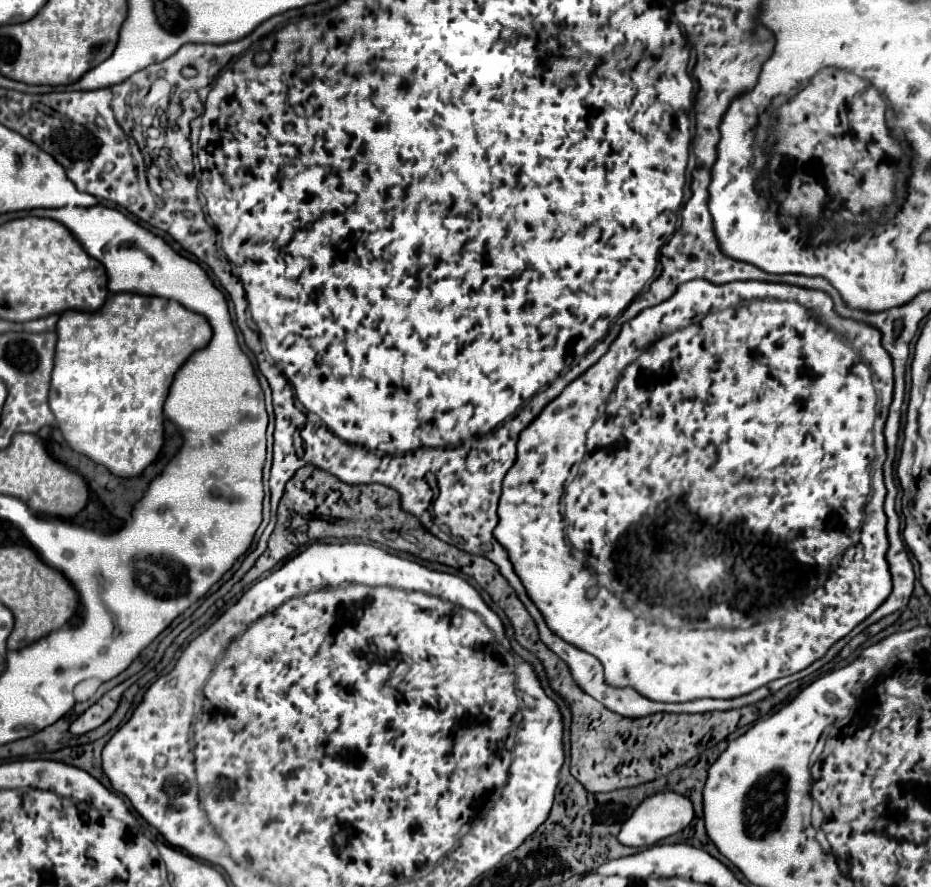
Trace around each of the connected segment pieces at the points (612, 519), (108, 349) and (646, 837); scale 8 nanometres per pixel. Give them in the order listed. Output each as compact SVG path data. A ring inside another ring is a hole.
M694 279L690 283L684 283L670 299L662 301L660 305L648 307L634 319L626 321L622 325L618 339L610 345L608 353L598 363L594 363L590 371L574 379L550 405L542 409L542 415L538 415L538 419L534 419L534 423L530 423L530 427L522 431L518 439L516 463L506 473L502 483L502 497L498 505L500 521L494 529L494 537L510 555L516 575L522 579L526 593L530 595L534 605L542 611L546 625L560 639L566 639L570 645L578 647L580 651L594 655L602 663L604 679L610 687L634 687L640 695L646 695L646 699L654 699L660 703L686 703L686 701L706 699L706 697L734 699L752 693L754 689L774 679L798 673L808 665L812 665L814 661L818 661L820 657L824 657L826 651L836 641L846 637L856 625L860 625L870 613L874 613L892 591L890 565L886 563L888 539L886 539L884 497L887 490L882 475L882 465L887 456L883 430L892 403L892 395L894 395L893 364L890 355L886 355L882 347L882 333L876 327L870 327L868 323L840 317L834 311L832 297L826 291L794 287L788 283L738 281L738 283L716 285L704 279ZM858 529L862 531L860 543L852 545L852 535ZM571 547L576 551L584 551L588 555L590 567L594 569L596 575L582 575L582 569L586 569L588 573L592 571L580 559L573 557ZM834 561L840 561L840 567L832 569L830 579L822 587L818 587L816 577L812 581L812 575L808 575L806 567L802 567L802 565L818 565L818 563L834 563ZM598 575L604 575L608 579L608 585L598 585ZM720 605L726 605L728 609L740 615L736 617L736 621L730 619L732 621L730 625L716 623L714 627L712 623L708 623L708 611Z
M112 293L112 313L106 307L96 311L96 315L66 311L58 319L56 333L58 343L48 403L62 437L76 453L90 457L118 477L140 475L156 459L162 447L162 405L174 373L196 349L202 349L210 341L210 323L172 299L138 293Z
M670 791L656 793L656 795L646 797L636 807L632 817L622 825L618 839L628 847L650 847L650 845L656 845L658 841L682 831L692 819L694 819L694 809L692 809L692 803L684 795L670 793Z

